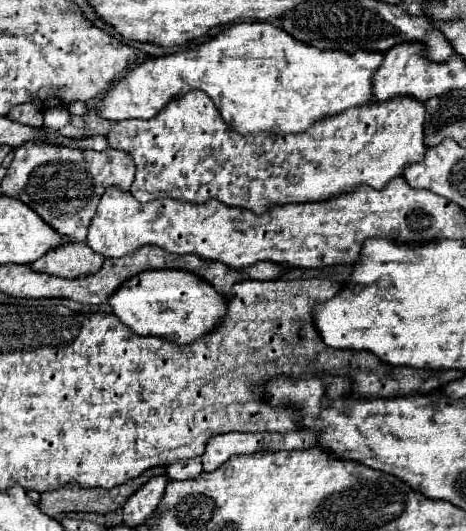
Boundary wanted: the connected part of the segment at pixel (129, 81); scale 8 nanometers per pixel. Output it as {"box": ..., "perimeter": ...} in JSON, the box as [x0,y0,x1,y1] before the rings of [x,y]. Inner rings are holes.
{"box":[96,20,384,134],"perimeter":[[[258,20],[242,22],[242,24],[232,24],[230,28],[222,30],[220,34],[206,40],[204,44],[198,44],[174,54],[144,60],[140,66],[126,72],[104,94],[104,98],[98,100],[96,110],[98,110],[98,116],[112,122],[128,120],[128,118],[150,120],[170,102],[170,98],[178,98],[180,92],[202,90],[212,98],[224,122],[240,134],[304,132],[306,128],[310,128],[312,124],[316,124],[326,116],[340,114],[346,108],[354,108],[370,102],[372,100],[370,80],[374,70],[380,66],[382,58],[384,56],[378,52],[354,52],[350,56],[340,50],[318,50],[314,46],[294,40],[290,34],[282,32],[278,26],[272,26],[268,22],[258,22]]]}

